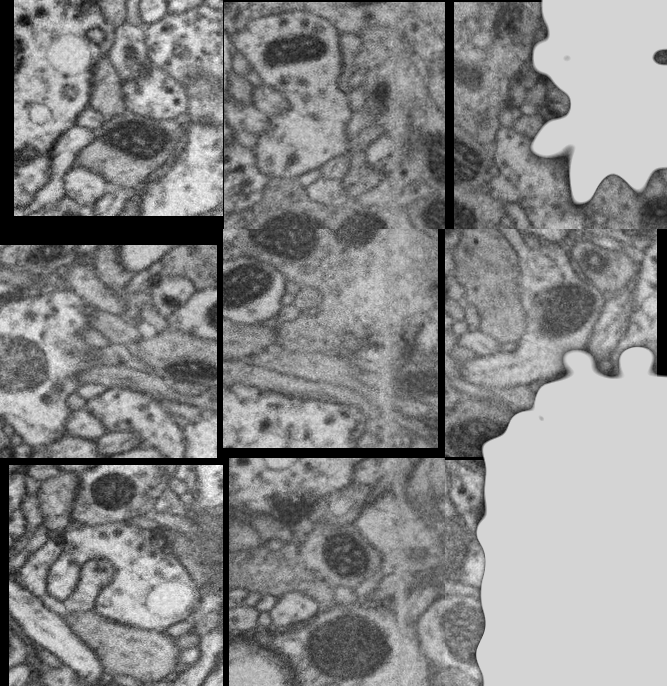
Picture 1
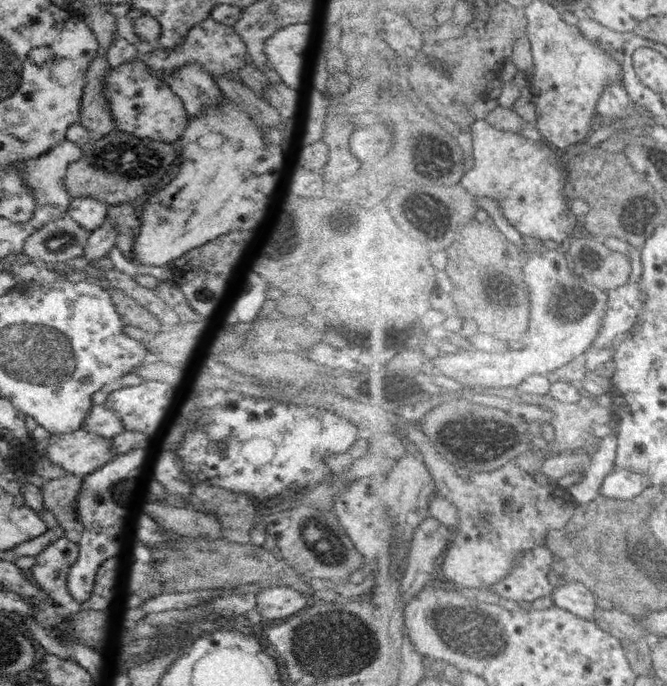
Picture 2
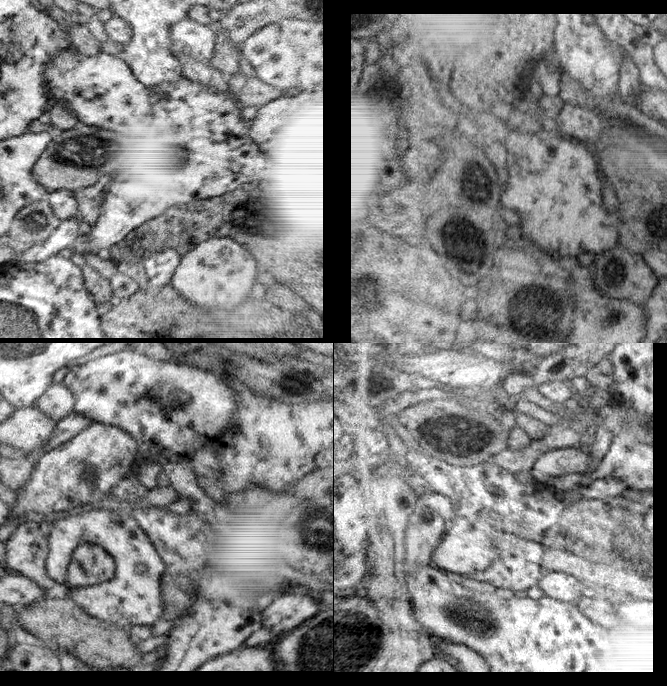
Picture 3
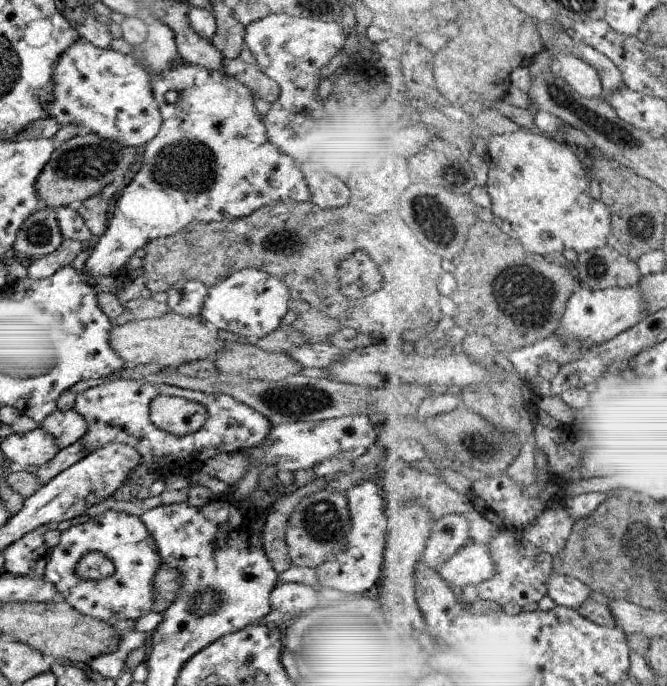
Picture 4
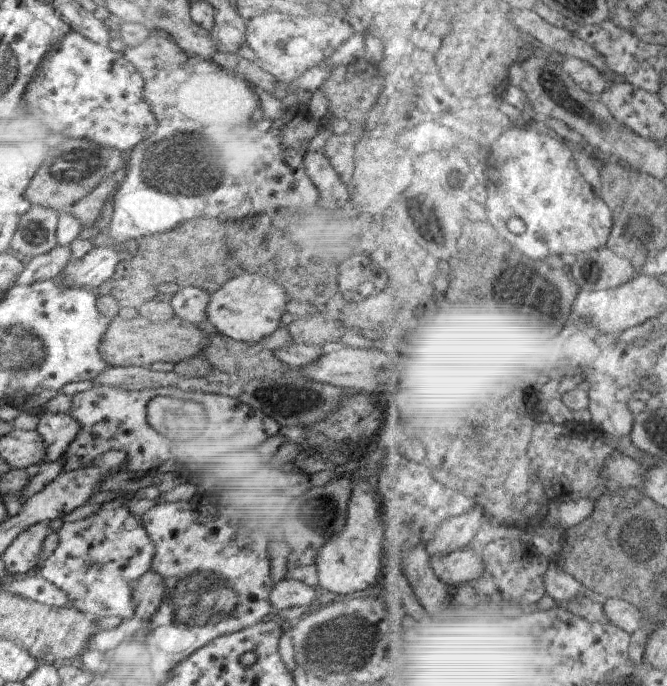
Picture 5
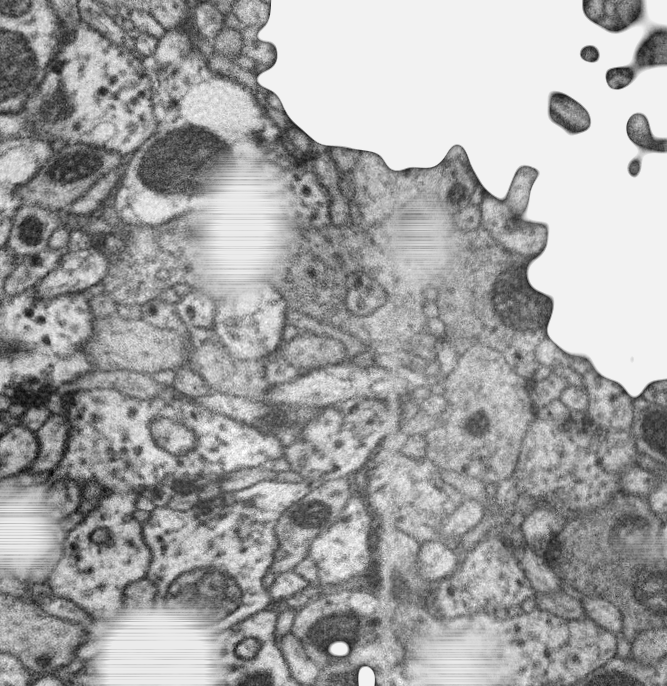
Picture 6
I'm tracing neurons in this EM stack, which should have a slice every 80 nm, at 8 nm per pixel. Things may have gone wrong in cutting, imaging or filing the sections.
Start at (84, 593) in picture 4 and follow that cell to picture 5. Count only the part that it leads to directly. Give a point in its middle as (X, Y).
(97, 557)

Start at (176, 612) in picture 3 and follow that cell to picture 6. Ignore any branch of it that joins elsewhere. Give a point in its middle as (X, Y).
(139, 596)

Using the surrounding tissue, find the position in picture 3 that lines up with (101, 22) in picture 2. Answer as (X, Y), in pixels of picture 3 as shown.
(73, 19)

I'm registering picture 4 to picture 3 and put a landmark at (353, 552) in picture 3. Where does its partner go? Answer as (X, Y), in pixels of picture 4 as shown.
(370, 557)

